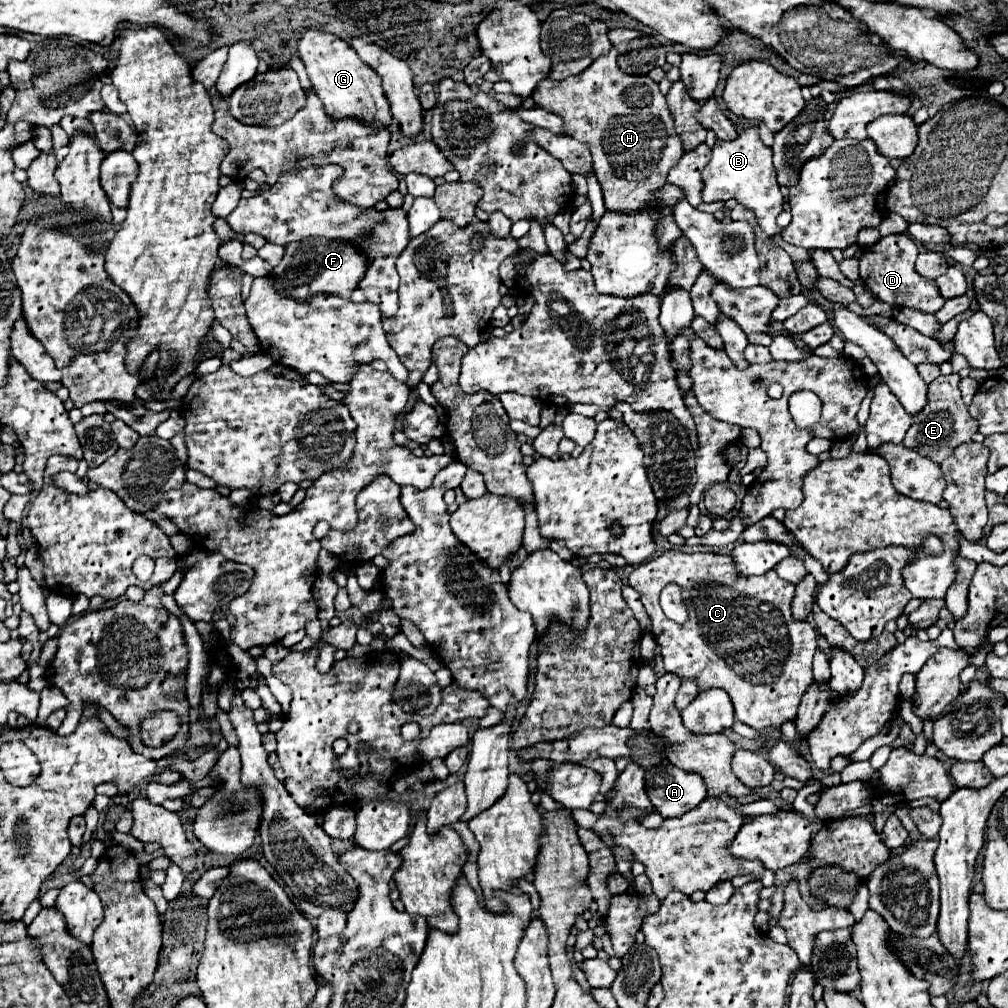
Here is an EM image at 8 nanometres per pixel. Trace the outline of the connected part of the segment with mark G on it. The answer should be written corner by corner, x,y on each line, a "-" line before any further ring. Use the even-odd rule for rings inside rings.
309,27
297,41
297,55
303,61
307,75
329,117
361,117
365,121
377,121
375,125
379,127
391,125
391,111
381,89
381,77
377,77
377,73
357,57
347,41
319,27

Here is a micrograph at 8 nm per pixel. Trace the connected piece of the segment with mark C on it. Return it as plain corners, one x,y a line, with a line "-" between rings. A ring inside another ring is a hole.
665,551
659,557
635,567
635,571
629,575
629,585
641,593
641,603
653,623
651,633
661,647
661,659
669,673
695,681
699,691
711,687
725,689
733,701
735,717
753,729
779,727
781,723
795,719
801,695
813,681
811,661
817,649
817,633
809,621
797,621
791,613
791,601
795,593
793,583
779,579
773,569
759,577
745,577
737,573
737,565
731,555
689,555
681,551
-
649,579
665,579
665,583
675,581
681,585
685,603
689,607
687,623
677,625
665,617
659,607
659,593
663,585
651,583

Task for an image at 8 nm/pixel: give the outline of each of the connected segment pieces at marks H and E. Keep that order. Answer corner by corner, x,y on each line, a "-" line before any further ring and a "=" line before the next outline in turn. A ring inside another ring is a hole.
611,47
609,53
597,57
583,73
575,77
567,77
559,83
553,79
543,79
531,97
539,107
561,115
571,137
589,145
593,169
603,189
605,207
609,211
639,211
647,205
655,205
653,191
665,185
669,169
681,159
685,151
681,145
681,137
677,137
675,133
673,117
667,109
665,95
659,91
659,85
647,75
633,77
619,69
617,47
=
951,373
951,375
939,375
933,383
929,383
929,401
925,405
925,409
921,409
921,413
913,415
911,427
905,433
903,445
905,447
913,447
917,449
917,453
933,459
935,463
945,461
945,457
949,457
949,453
953,453
955,447
971,441
971,437
977,433
977,419
973,419
967,411
967,405
961,399
961,391
959,391
959,373

